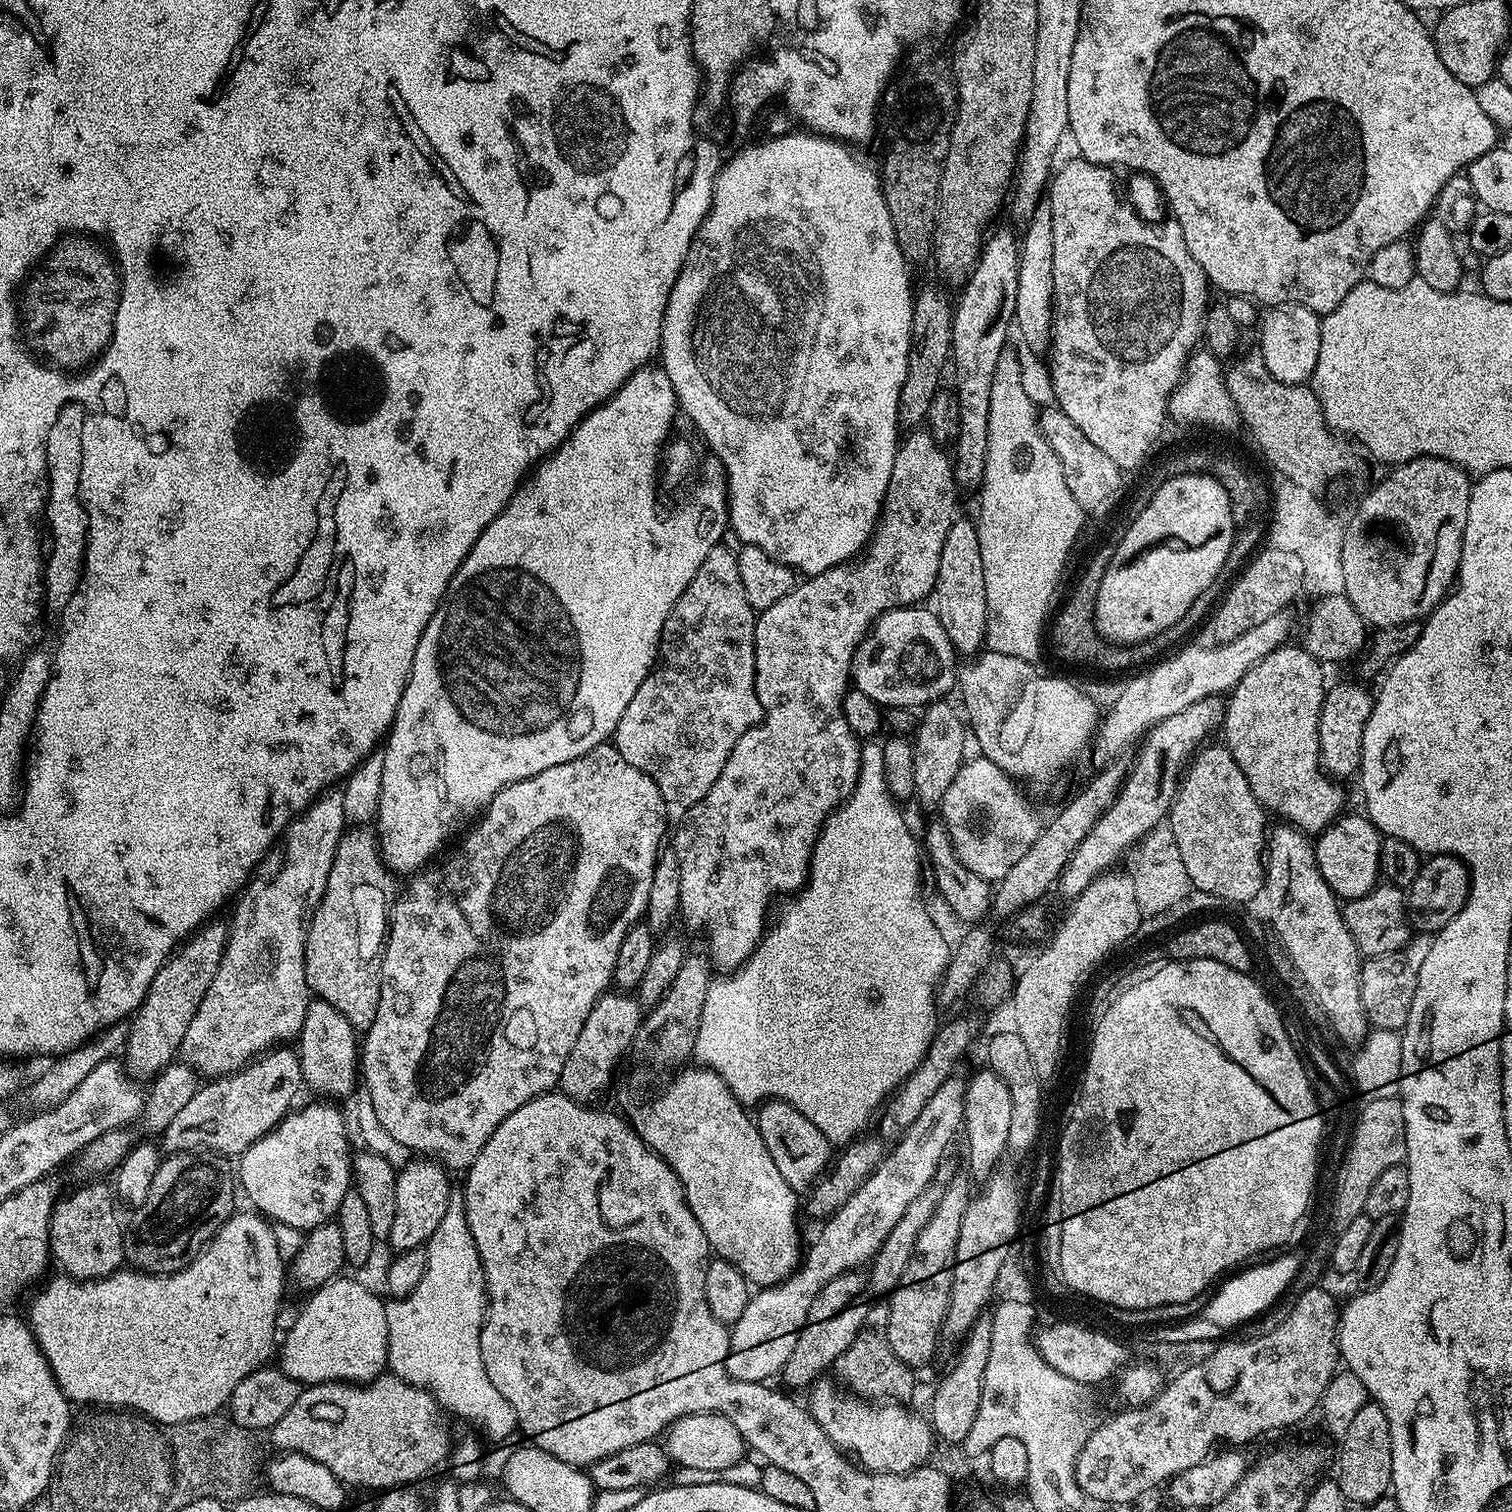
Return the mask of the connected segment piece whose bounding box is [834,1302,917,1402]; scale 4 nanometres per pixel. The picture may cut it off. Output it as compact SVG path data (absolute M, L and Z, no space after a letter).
M881 1302L873 1308L871 1305L864 1313L864 1321L858 1334L854 1334L854 1342L846 1346L846 1350L834 1365L834 1373L836 1372L837 1376L835 1379L847 1391L868 1402L908 1402L916 1392L917 1373L902 1363L898 1354L894 1354L894 1350L890 1350L889 1322L887 1303Z

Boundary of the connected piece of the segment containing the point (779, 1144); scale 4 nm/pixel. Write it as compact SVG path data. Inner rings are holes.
M765 1100L755 1109L754 1119L756 1129L762 1134L762 1142L766 1142L766 1150L770 1150L770 1158L774 1158L774 1166L778 1166L782 1178L786 1178L788 1185L797 1194L807 1193L829 1171L834 1160L834 1146L826 1138L826 1134L822 1134L822 1130L818 1130L818 1126L814 1126L810 1118L806 1118L806 1114L798 1114L798 1110L794 1110L794 1106L784 1100Z

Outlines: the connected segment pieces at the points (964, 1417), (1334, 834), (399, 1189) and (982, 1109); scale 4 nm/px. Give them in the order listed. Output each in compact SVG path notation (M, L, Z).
M985 1314L979 1316L974 1326L959 1341L960 1349L948 1368L948 1373L936 1384L936 1393L932 1396L932 1412L930 1423L933 1433L940 1436L948 1444L960 1446L978 1415L979 1403L982 1400L983 1374L986 1372L986 1362L990 1353L990 1334L992 1318Z
M1367 815L1337 816L1323 832L1315 837L1316 861L1326 886L1344 902L1362 898L1370 889L1376 887L1380 875L1380 841L1382 833Z
M432 1158L409 1159L408 1163L397 1171L396 1189L394 1190L394 1223L390 1226L390 1234L386 1241L387 1247L392 1247L393 1253L425 1247L428 1239L434 1234L434 1230L438 1230L438 1222L442 1222L448 1209L448 1203L454 1198L454 1192L448 1185L447 1174L449 1175L445 1165Z
M991 1070L976 1072L970 1076L964 1099L962 1136L968 1139L968 1172L977 1182L991 1178L1003 1161L1000 1159L1006 1156L1009 1121L1010 1092L1006 1082Z

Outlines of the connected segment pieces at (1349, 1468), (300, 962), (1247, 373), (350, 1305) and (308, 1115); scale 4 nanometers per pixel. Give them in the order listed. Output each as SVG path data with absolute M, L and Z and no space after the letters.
M1368 1402L1358 1411L1346 1436L1339 1441L1339 1472L1336 1481L1345 1501L1355 1505L1372 1504L1387 1495L1392 1485L1393 1456L1390 1450L1390 1426L1379 1404Z
M325 791L316 797L312 805L293 816L286 829L288 841L284 844L284 865L280 873L273 880L253 879L239 893L235 901L236 913L230 919L228 945L218 966L218 974L214 974L214 982L210 982L210 990L206 990L206 998L202 998L198 1014L194 1014L194 1022L190 1022L179 1051L179 1055L197 1073L204 1075L205 1072L208 1078L226 1076L255 1060L261 1052L299 1037L302 1022L306 1022L310 999L304 965L308 927L326 890L326 878L330 874L330 866L334 866L336 847L346 831L343 797L343 791Z
M1252 350L1249 356L1241 360L1233 359L1232 365L1227 365L1224 381L1230 390L1230 398L1234 398L1236 408L1240 411L1243 427L1248 427L1250 435L1256 439L1258 447L1264 451L1264 456L1277 469L1279 475L1292 479L1300 486L1313 490L1320 490L1320 487L1327 482L1335 482L1339 473L1359 473L1360 460L1356 457L1358 448L1351 439L1337 434L1333 428L1324 420L1324 411L1318 402L1316 393L1312 391L1307 383L1287 385L1280 382L1268 373L1267 366L1259 351Z
M341 1274L311 1293L300 1317L284 1336L278 1366L301 1385L339 1380L367 1384L385 1371L388 1363L388 1331L385 1301L347 1274Z
M320 1102L324 1104L312 1104L309 1108L304 1108L299 1112L299 1110L293 1110L276 1125L272 1131L262 1137L258 1142L254 1142L251 1146L246 1149L245 1152L238 1158L238 1164L240 1164L240 1172L238 1168L238 1184L244 1192L248 1195L248 1200L253 1209L257 1213L263 1214L272 1220L277 1220L281 1224L289 1224L295 1228L301 1230L311 1230L317 1228L320 1224L329 1223L335 1217L338 1206L342 1206L342 1198L350 1190L350 1185L352 1184L352 1156L350 1151L348 1152L348 1128L344 1125L344 1116L336 1108L331 1108L331 1103Z

